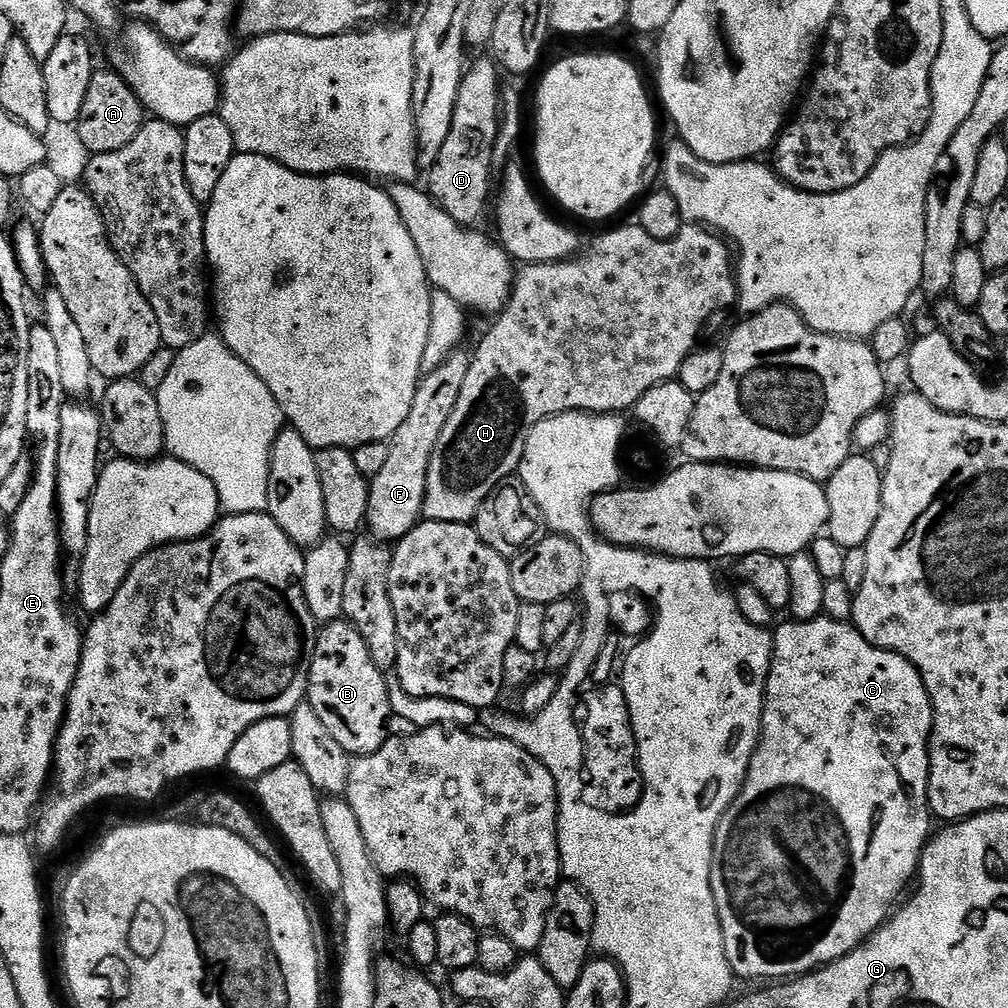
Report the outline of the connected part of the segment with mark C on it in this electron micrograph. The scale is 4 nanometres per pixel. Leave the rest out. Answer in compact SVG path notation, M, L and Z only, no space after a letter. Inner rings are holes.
M821 614L814 620L789 619L787 623L782 625L780 629L777 627L772 632L772 665L768 671L768 681L764 687L764 713L760 719L760 742L756 745L756 752L748 767L748 777L744 779L744 785L738 794L738 798L734 798L734 802L718 822L714 834L714 850L712 851L712 865L710 866L710 886L714 890L714 902L722 926L726 958L737 977L745 976L748 980L764 980L760 982L780 982L785 978L795 978L805 976L808 972L815 972L816 969L823 968L825 964L833 964L836 960L841 960L843 956L854 951L859 944L863 944L868 937L873 936L880 925L889 919L890 913L897 903L895 900L903 894L904 887L908 883L910 883L909 885L913 883L920 867L920 855L924 853L924 845L930 839L928 831L931 830L932 824L934 825L934 817L928 810L928 746L932 734L932 703L930 702L930 694L922 682L922 674L918 674L918 670L910 661L902 658L902 654L866 642L866 638L862 638L860 631L851 622L831 620L828 616Z

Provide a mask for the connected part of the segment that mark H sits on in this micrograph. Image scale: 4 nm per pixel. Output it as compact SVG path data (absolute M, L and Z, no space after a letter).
M632 222L625 228L616 228L613 232L608 232L605 236L600 236L592 245L585 247L575 258L566 260L556 260L552 264L526 264L516 268L516 279L512 281L512 296L508 300L504 311L495 317L496 320L488 328L488 333L480 340L480 345L477 346L476 352L471 353L472 361L470 362L470 370L466 374L466 382L462 382L462 394L458 394L458 402L454 402L454 410L450 414L450 418L446 418L446 426L442 426L442 434L438 434L438 442L434 446L434 454L430 458L430 470L426 474L426 498L424 499L424 511L422 513L423 519L433 520L434 522L458 522L459 524L472 524L476 518L476 512L484 504L486 498L490 498L497 488L505 483L504 480L508 475L515 473L522 462L522 454L526 450L526 438L530 438L530 430L538 422L542 422L548 416L557 416L563 412L590 412L593 414L624 414L635 409L638 398L642 398L642 394L646 394L646 390L650 390L654 386L664 384L667 380L676 380L682 370L682 362L686 362L686 358L692 352L696 351L698 341L696 339L700 336L700 331L704 328L704 323L707 322L711 316L719 314L723 308L728 308L737 303L738 297L736 294L736 274L734 271L734 256L730 251L729 245L717 233L699 225L685 223L684 227L680 229L679 234L669 240L655 240L650 238L650 234L646 234L646 230L640 228L639 223Z

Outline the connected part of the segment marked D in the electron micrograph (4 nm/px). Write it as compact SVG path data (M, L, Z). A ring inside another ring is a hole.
M487 59L476 60L473 64L471 61L465 71L462 86L458 86L458 102L454 106L454 122L450 122L450 134L438 153L438 162L426 172L428 195L450 214L450 218L454 218L454 222L465 226L479 225L484 203L487 200L489 203L494 192L492 159L502 115L502 72L495 59Z

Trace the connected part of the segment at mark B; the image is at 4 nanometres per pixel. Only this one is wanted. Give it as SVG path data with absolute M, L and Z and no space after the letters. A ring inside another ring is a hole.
M343 618L319 629L310 662L306 702L314 706L314 714L322 718L334 742L353 757L377 752L389 739L387 722L393 712L384 672L374 666L370 650L366 650L366 642L362 642L362 634Z

